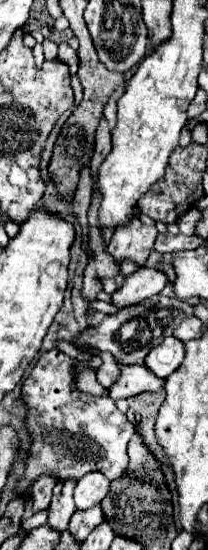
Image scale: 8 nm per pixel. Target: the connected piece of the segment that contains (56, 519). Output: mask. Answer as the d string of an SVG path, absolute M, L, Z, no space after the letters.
M64 481L64 489L60 493L60 497L54 497L50 503L50 515L48 515L48 525L52 529L58 531L66 531L68 529L68 521L72 517L72 513L76 511L74 505L74 485L78 481Z

